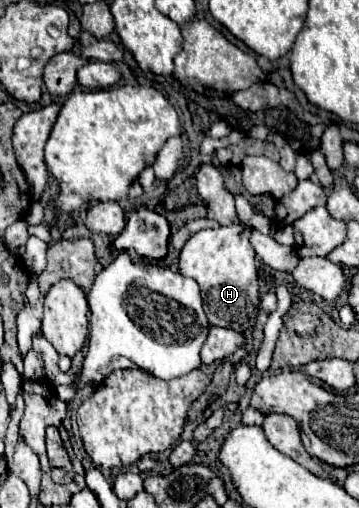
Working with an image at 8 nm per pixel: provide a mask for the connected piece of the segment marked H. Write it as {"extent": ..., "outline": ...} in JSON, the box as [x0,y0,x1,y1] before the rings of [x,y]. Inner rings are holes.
{"extent":[179,222,259,332],"outline":[[[243,222],[201,230],[193,234],[179,252],[179,272],[193,278],[203,296],[209,324],[247,332],[255,326],[259,314],[259,272],[255,250],[249,244],[251,228]]]}

